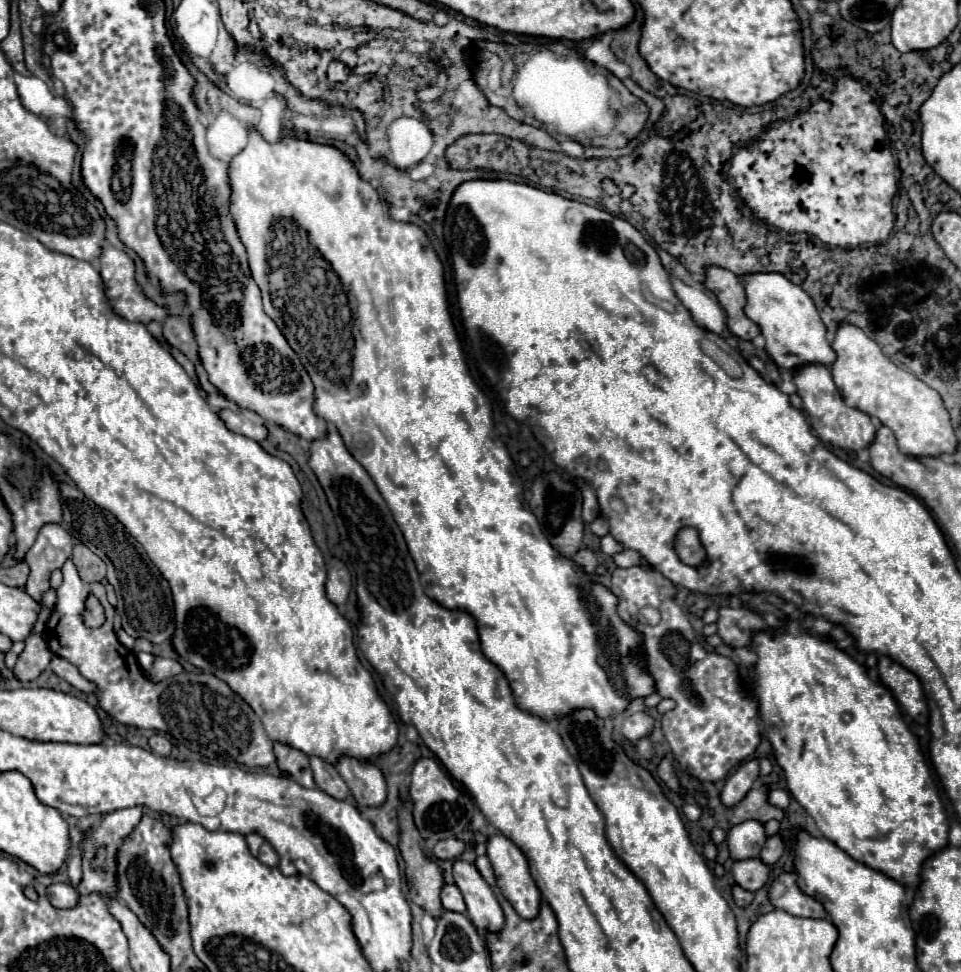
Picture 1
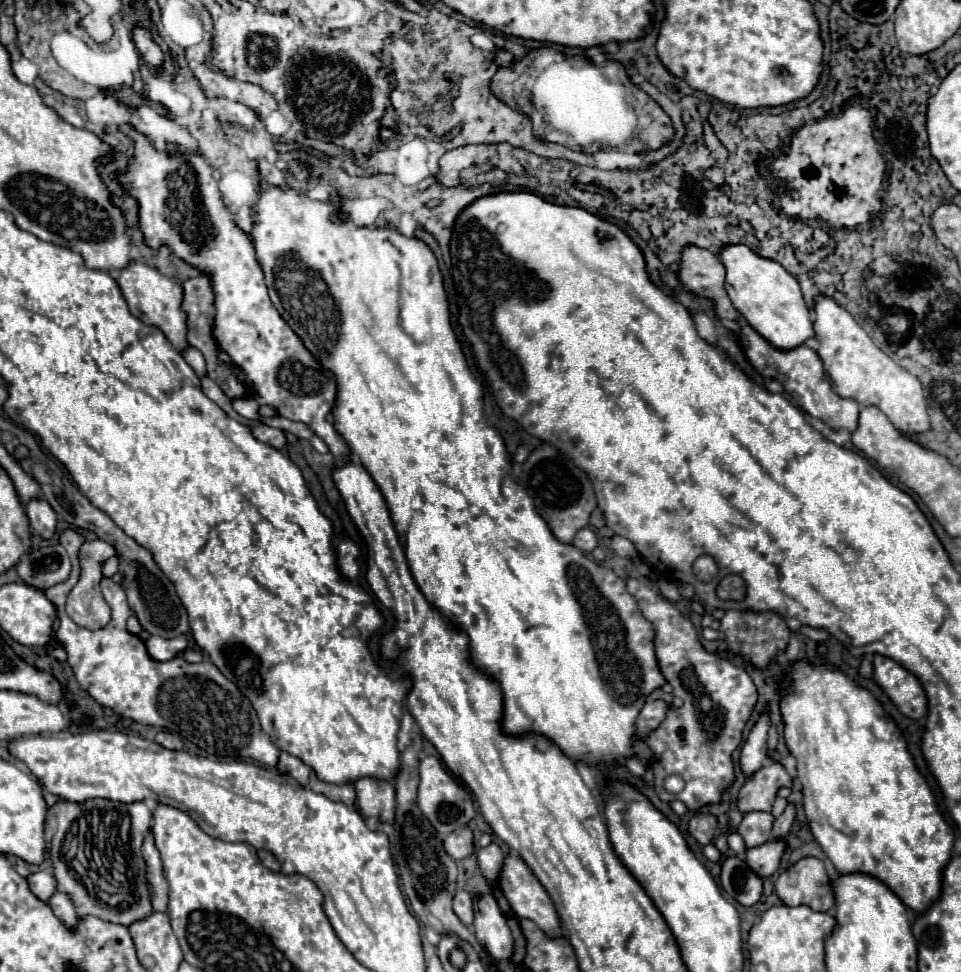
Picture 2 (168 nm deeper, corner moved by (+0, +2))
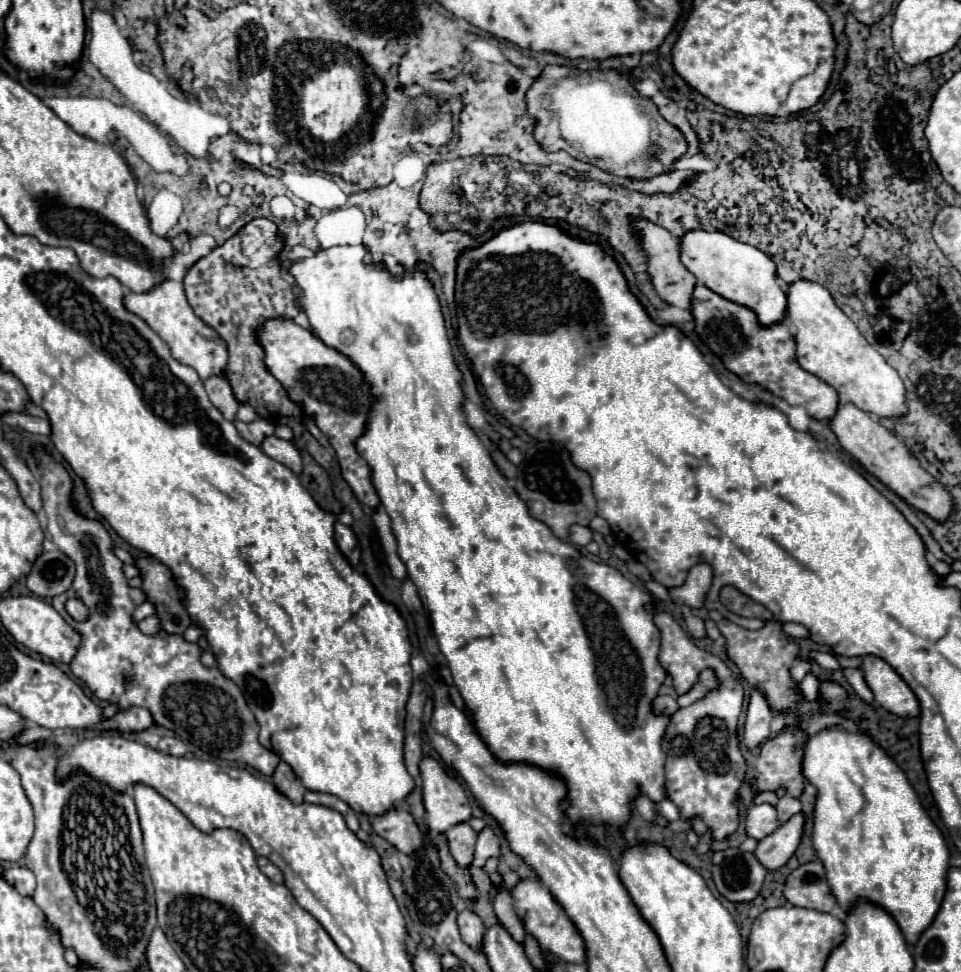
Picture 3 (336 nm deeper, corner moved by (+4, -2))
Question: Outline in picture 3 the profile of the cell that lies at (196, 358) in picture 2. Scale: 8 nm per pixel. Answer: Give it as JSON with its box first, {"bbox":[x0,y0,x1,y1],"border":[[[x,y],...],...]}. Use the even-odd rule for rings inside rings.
{"bbox":[203,375,239,421],"border":[[[215,375],[215,377],[209,377],[203,385],[209,395],[209,401],[223,413],[225,419],[233,421],[237,415],[237,409],[239,409],[239,401],[235,399],[229,383],[225,379],[221,379],[219,375]]]}

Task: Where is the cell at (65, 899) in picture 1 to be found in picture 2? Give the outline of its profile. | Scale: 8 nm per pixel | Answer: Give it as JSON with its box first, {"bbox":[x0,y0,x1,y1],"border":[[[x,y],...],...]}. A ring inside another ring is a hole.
{"bbox":[27,871,57,901],"border":[[[37,871],[37,873],[31,873],[27,877],[27,883],[29,883],[29,889],[41,899],[41,901],[49,901],[49,897],[57,891],[55,885],[53,885],[53,877],[45,871]]]}

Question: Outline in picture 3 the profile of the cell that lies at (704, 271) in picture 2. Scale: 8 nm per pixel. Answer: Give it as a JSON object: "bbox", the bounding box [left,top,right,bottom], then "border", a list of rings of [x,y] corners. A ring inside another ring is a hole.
{"bbox":[633,219,697,311],"border":[[[645,219],[635,221],[633,227],[641,233],[641,247],[643,247],[645,255],[647,255],[647,259],[649,259],[651,283],[653,283],[655,291],[659,293],[659,297],[663,301],[667,301],[669,305],[691,311],[691,297],[693,297],[693,289],[697,285],[697,279],[681,263],[681,243],[679,243],[679,239],[673,237],[667,229],[659,227],[659,225],[651,223],[651,221],[645,221]]]}

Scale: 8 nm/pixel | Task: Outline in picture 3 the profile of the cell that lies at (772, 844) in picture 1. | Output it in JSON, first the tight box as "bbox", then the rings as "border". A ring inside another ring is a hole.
{"bbox":[775,795,801,823],"border":[[[785,795],[785,797],[779,799],[779,803],[777,803],[775,809],[777,809],[777,817],[779,817],[779,821],[785,823],[785,821],[789,821],[795,813],[801,811],[801,803],[799,803],[795,797]]]}

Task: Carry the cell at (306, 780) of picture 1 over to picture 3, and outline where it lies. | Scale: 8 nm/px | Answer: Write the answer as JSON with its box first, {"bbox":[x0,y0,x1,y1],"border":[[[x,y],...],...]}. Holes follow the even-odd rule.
{"bbox":[271,761,305,803],"border":[[[281,761],[271,777],[273,785],[283,793],[287,795],[291,801],[295,803],[301,803],[303,801],[303,795],[305,795],[305,787],[301,783],[301,779],[293,773],[293,769],[289,765],[285,765],[285,761]]]}

